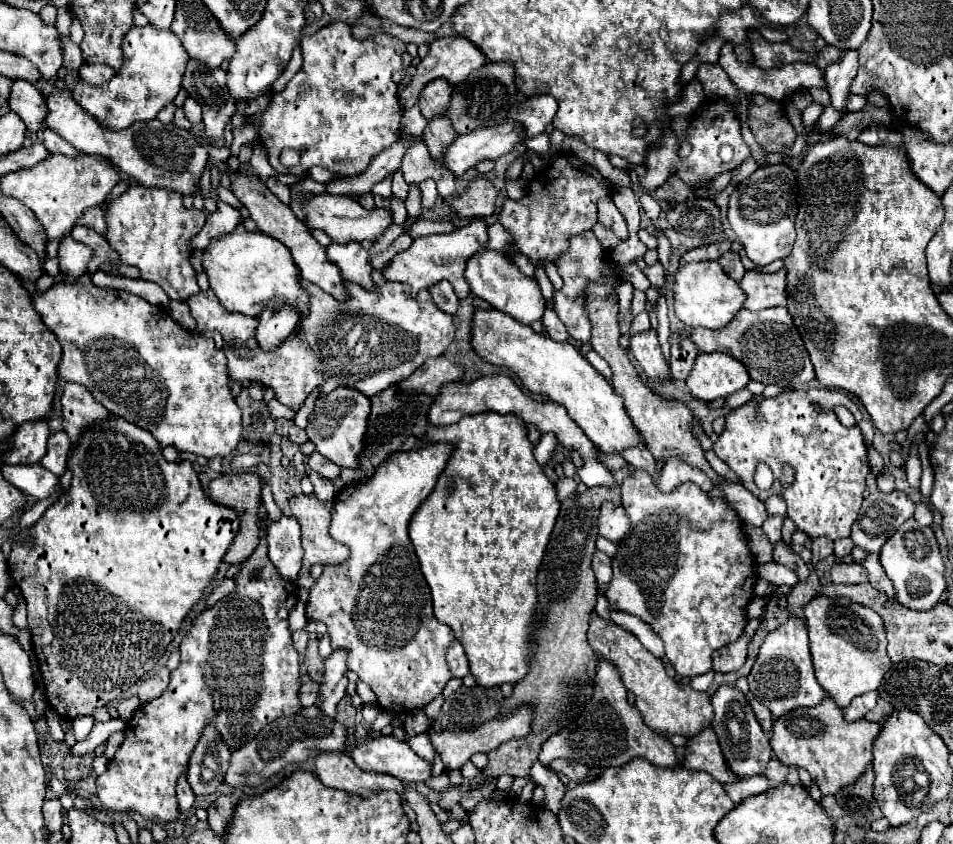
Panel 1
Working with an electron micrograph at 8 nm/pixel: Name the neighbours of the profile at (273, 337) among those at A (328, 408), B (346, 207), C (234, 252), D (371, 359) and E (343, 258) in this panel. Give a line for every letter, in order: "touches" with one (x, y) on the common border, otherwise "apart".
A: apart
B: apart
C: touches (279, 307)
D: touches (281, 339)
E: apart

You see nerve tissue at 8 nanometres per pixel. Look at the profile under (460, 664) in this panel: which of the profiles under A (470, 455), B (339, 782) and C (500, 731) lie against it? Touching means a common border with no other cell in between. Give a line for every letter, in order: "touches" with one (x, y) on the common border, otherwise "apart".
A: touches (464, 653)
B: apart
C: apart

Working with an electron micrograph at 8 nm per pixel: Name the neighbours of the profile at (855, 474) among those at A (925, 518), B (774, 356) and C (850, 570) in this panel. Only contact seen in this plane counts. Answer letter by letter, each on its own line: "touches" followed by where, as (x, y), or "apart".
A: apart
B: touches (797, 387)
C: apart

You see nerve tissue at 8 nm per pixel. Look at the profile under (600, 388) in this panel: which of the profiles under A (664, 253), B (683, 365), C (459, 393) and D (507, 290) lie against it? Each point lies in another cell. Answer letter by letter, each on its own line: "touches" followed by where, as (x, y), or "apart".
A: apart
B: apart
C: touches (575, 423)
D: touches (510, 316)

